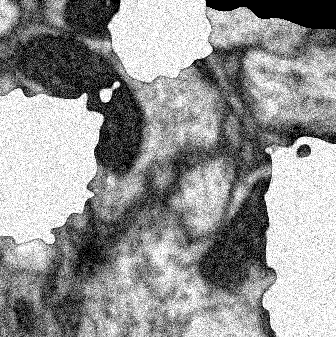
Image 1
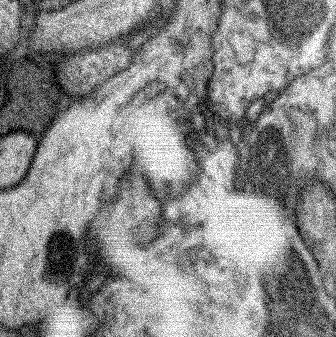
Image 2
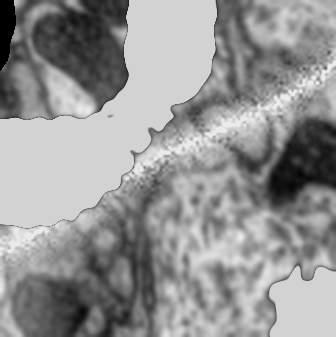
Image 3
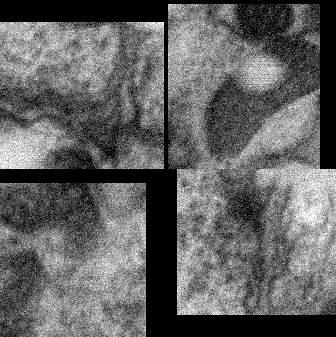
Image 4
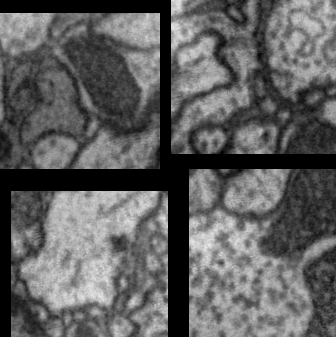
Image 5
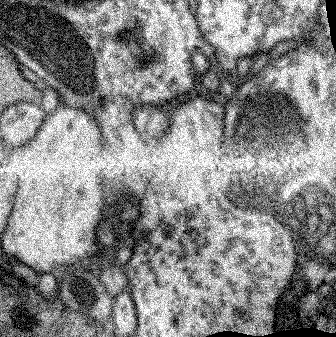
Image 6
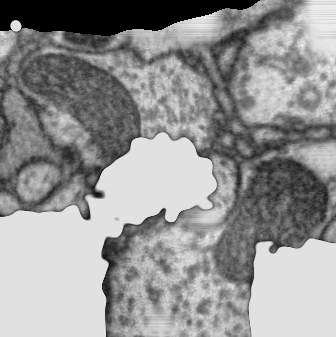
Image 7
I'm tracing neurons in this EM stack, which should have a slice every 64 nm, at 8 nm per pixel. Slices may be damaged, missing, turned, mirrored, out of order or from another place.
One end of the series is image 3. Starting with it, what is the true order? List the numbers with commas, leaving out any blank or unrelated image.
3, 4, 1, 7, 6, 5, 2

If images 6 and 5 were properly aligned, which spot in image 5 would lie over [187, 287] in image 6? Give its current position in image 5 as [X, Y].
[202, 330]

